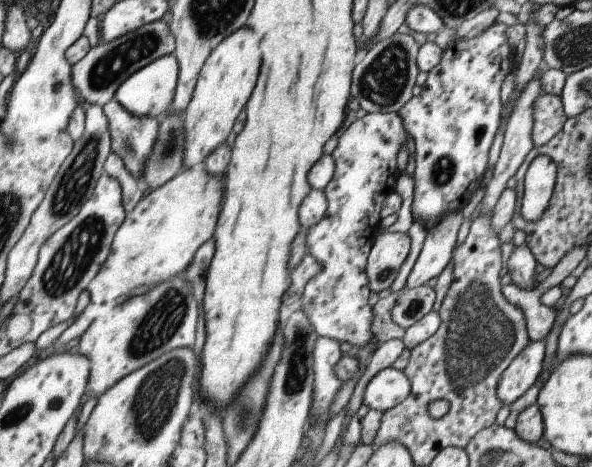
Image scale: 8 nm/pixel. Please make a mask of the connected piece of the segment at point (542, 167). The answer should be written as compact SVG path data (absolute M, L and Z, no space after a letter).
M537 155L531 159L523 175L524 183L517 207L527 222L533 222L547 208L549 194L556 179L556 164L545 155Z

